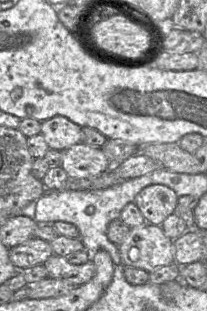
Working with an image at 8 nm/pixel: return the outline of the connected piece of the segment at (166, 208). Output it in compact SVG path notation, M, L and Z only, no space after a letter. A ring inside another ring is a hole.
M154 184L142 189L134 202L147 223L161 226L168 216L176 213L178 198L168 186Z

